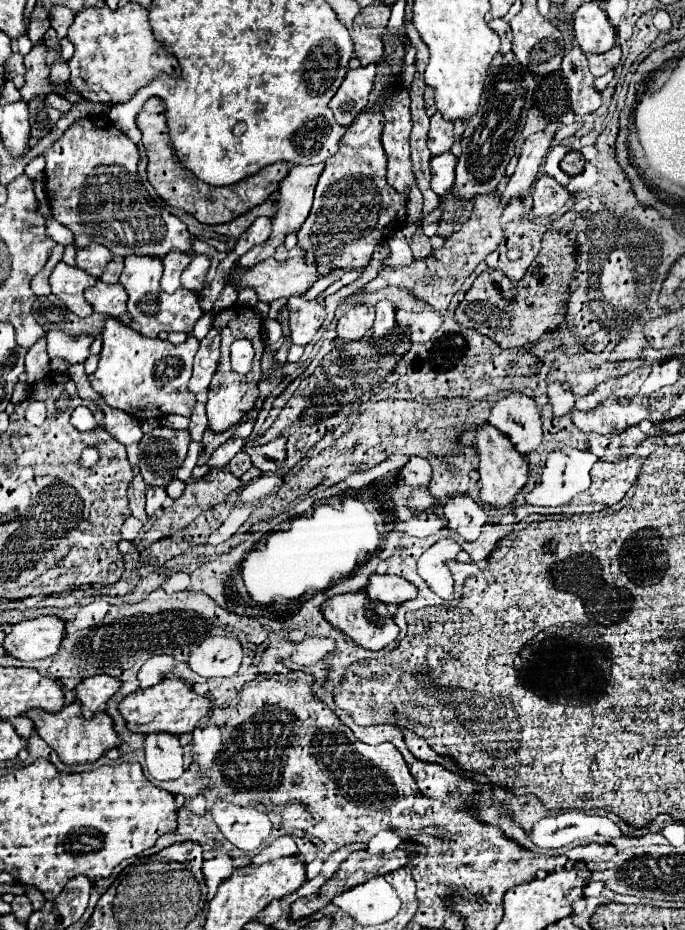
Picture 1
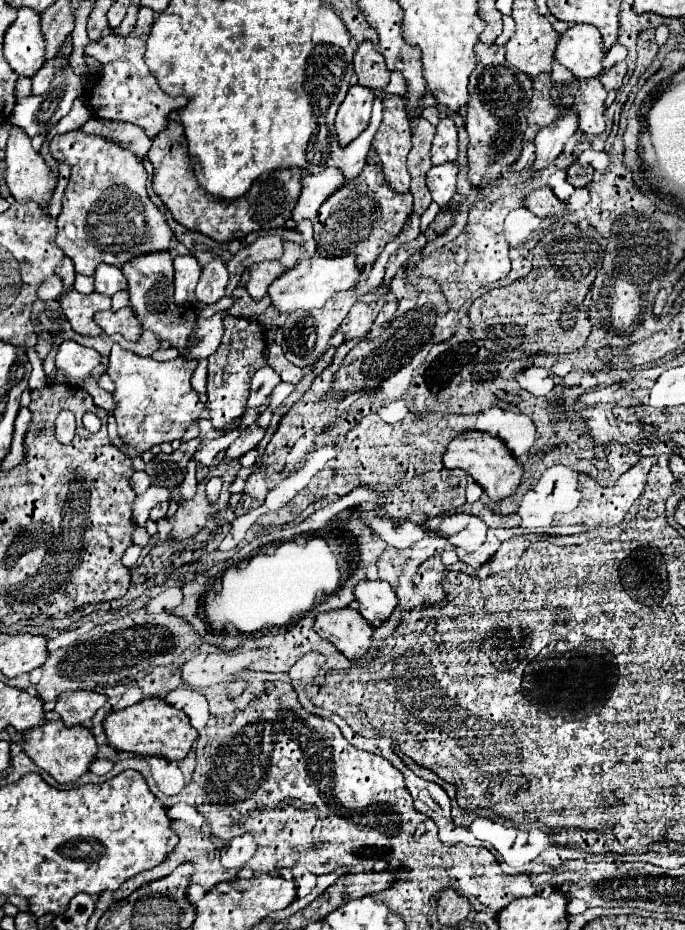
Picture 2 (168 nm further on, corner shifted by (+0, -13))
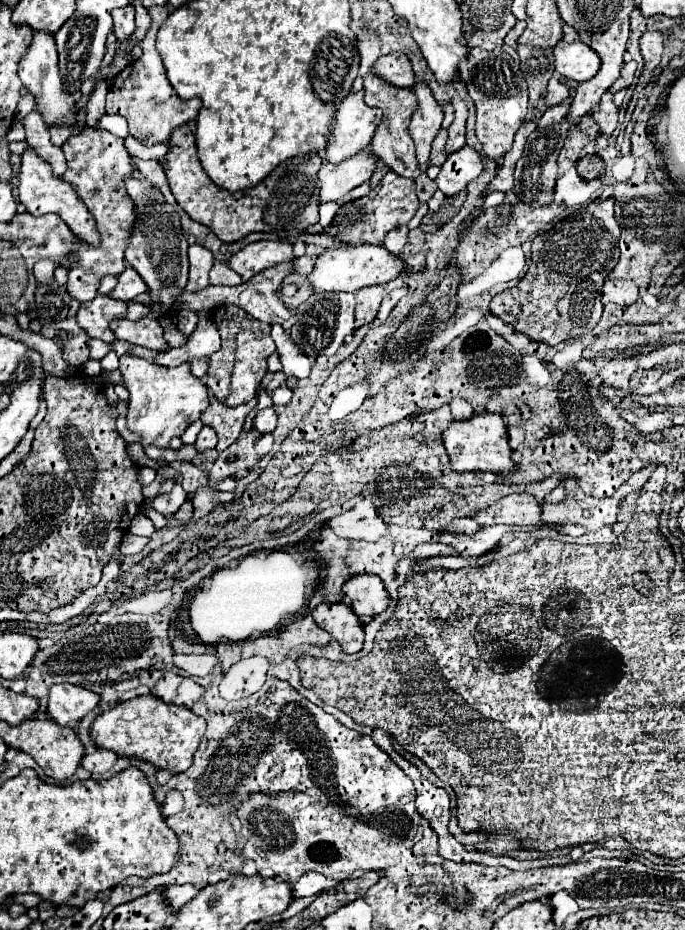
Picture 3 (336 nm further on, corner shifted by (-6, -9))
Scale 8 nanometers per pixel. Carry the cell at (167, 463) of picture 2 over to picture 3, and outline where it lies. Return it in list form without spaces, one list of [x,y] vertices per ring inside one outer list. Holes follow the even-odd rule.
[[[202,427],[202,431],[200,431],[194,447],[196,447],[196,451],[206,451],[206,449],[214,449],[216,443],[218,443],[216,431],[212,427]]]

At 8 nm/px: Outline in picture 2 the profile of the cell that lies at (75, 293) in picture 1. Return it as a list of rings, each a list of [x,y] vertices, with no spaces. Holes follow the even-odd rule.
[[[70,289],[60,295],[60,307],[76,333],[96,337],[102,333],[102,329],[94,323],[92,315],[96,311],[110,309],[112,303],[110,303],[110,297],[104,297],[96,291],[90,295],[84,295],[84,293],[78,293],[76,289]]]

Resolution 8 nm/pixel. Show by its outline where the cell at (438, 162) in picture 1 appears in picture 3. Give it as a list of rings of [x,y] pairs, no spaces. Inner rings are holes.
[[[464,145],[460,151],[448,155],[440,175],[436,177],[436,185],[440,191],[444,191],[444,195],[452,197],[458,191],[462,191],[472,179],[476,179],[482,171],[484,171],[482,155],[470,145]]]

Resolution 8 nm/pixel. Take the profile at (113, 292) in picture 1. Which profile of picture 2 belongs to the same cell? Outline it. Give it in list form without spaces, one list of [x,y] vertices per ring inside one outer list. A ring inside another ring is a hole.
[[[124,307],[124,309],[118,309],[118,311],[112,311],[112,309],[98,311],[94,315],[94,321],[102,327],[102,331],[106,335],[120,333],[130,341],[136,341],[140,337],[140,333],[142,333],[140,321],[136,319],[136,315],[134,315],[134,311],[130,307]]]

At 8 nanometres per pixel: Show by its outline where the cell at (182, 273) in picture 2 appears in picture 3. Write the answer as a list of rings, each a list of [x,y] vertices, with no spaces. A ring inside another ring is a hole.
[[[198,243],[190,245],[188,257],[190,257],[190,279],[186,291],[200,291],[208,285],[208,273],[214,265],[214,257],[206,247]]]

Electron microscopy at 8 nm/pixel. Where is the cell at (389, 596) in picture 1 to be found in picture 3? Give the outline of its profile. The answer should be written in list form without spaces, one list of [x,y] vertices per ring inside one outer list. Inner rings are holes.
[[[352,575],[344,583],[342,591],[350,599],[350,607],[360,619],[380,615],[390,605],[390,595],[376,575]]]

